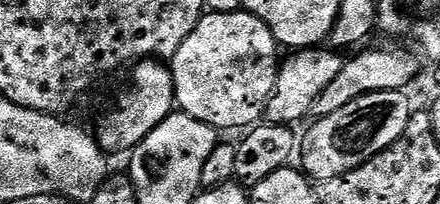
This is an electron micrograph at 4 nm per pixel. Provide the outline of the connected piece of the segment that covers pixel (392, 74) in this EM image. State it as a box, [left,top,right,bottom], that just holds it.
[312,42,420,118]

